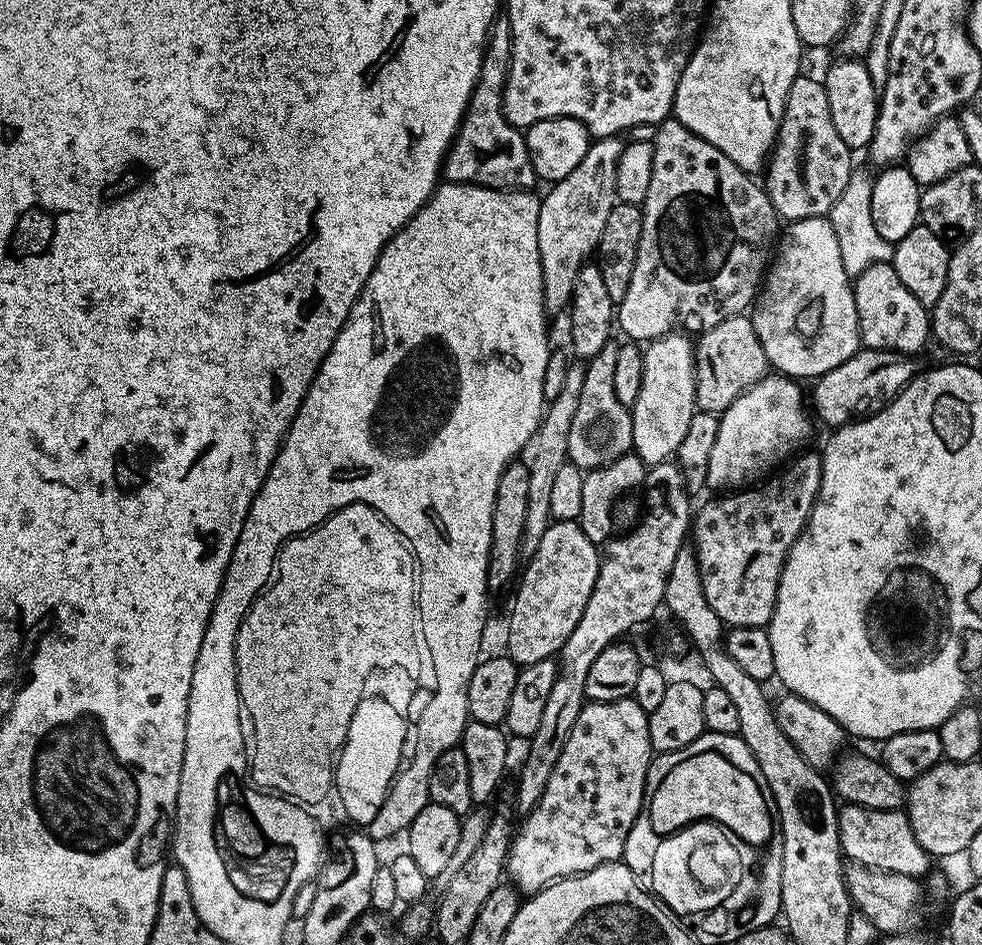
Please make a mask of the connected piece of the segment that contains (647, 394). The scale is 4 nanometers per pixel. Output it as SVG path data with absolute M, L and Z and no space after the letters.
M673 334L661 336L651 341L643 349L642 390L631 405L632 414L632 452L644 460L648 466L658 466L663 460L672 460L690 418L697 412L696 407L696 353L694 344L687 335Z

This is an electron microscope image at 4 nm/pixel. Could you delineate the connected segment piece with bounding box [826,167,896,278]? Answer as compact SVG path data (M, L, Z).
M857 167L850 174L846 182L846 190L834 202L826 219L834 226L834 234L838 238L838 250L842 254L842 266L850 278L862 274L862 270L868 270L875 264L886 264L891 261L892 255L896 253L896 246L886 242L878 229L874 227L874 218L870 214L870 194L872 193L873 173L866 169Z

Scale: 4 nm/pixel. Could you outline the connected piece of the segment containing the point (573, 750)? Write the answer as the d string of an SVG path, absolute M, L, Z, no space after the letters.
M636 700L585 703L578 714L578 722L574 722L570 739L562 749L562 758L558 758L558 766L554 766L550 782L546 782L546 794L542 794L538 806L534 806L534 810L527 813L515 829L512 847L508 850L507 879L521 893L535 894L565 876L578 876L600 864L619 861L624 855L626 838L644 804L644 787L653 759L648 713L638 706Z

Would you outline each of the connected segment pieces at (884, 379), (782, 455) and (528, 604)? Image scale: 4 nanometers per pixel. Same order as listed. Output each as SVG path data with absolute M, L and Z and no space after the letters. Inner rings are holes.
M885 348L859 349L842 365L815 381L816 389L810 392L810 404L815 415L818 420L820 415L821 422L829 424L829 429L835 430L842 424L883 408L917 375L918 367L913 360L915 359L907 353L886 351Z
M785 375L763 376L727 410L719 413L718 442L714 442L714 447L710 449L710 466L706 466L706 485L709 489L747 490L759 485L805 447L803 444L812 436L813 417L806 403L806 392L799 386L795 379Z
M557 520L542 534L542 542L538 542L538 550L527 557L519 577L520 589L512 600L512 613L508 616L508 648L506 654L518 666L553 659L560 648L570 638L574 626L578 626L578 618L582 618L582 610L586 610L586 602L590 602L590 590L594 590L594 582L598 582L601 549L586 538L575 520Z

